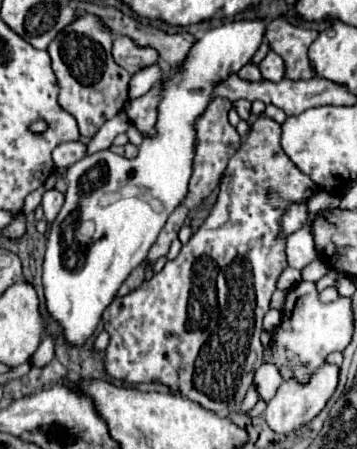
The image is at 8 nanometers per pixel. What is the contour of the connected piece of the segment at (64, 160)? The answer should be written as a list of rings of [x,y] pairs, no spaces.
[[[64,142],[60,146],[54,148],[52,152],[52,160],[56,168],[66,168],[72,166],[74,162],[78,162],[86,152],[86,146],[82,142]]]

